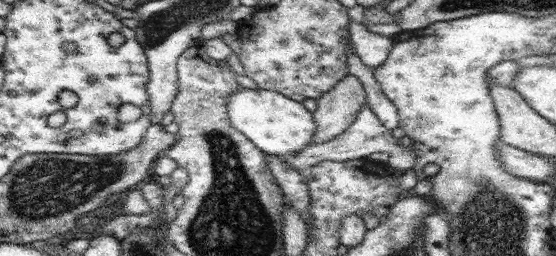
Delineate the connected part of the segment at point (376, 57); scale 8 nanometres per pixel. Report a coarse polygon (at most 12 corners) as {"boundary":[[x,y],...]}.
{"boundary":[[351,19],[353,50],[375,69],[388,59],[393,38],[368,30]]}

